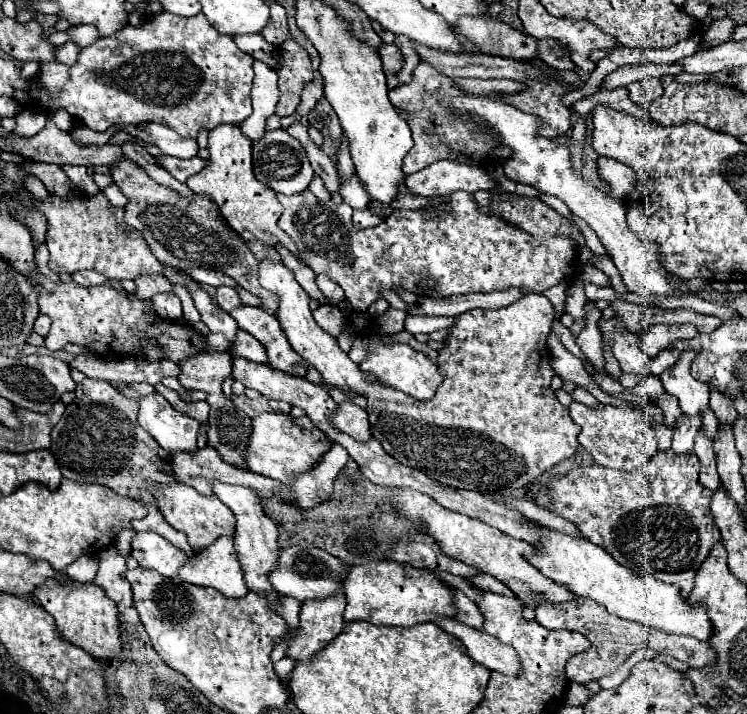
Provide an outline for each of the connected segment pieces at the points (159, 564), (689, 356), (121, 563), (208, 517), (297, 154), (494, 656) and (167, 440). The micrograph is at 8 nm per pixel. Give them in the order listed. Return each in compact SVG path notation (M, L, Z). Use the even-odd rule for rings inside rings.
M139 532L131 546L131 556L139 562L141 568L157 570L167 578L175 578L179 568L189 560L185 552L181 552L155 532Z
M685 350L679 356L679 362L665 370L659 378L667 394L673 394L679 400L679 406L685 414L703 414L709 406L709 386L691 376L691 362L695 360L695 350Z
M111 544L103 548L99 556L99 572L95 574L93 582L105 590L105 594L117 604L119 610L131 608L131 586L121 578L121 572L125 572L125 556L117 552L117 548Z
M175 482L173 486L165 486L155 490L155 498L159 500L159 510L165 520L179 532L187 534L189 546L197 552L205 546L211 546L219 536L235 536L235 516L217 496L201 496L195 488Z
M267 130L265 136L253 144L253 172L259 182L269 186L273 192L285 196L303 192L315 176L303 146L285 130Z
M437 618L435 624L439 628L443 628L445 632L457 636L465 648L467 654L487 666L489 670L507 674L507 676L517 676L521 674L521 662L519 656L515 654L515 650L503 642L499 642L495 636L489 636L487 632L479 632L479 630L471 630L469 626L457 622L455 618Z
M161 394L139 400L139 424L169 454L197 450L199 422L177 412Z

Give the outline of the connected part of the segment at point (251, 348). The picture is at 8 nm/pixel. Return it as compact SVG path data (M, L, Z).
M237 330L237 338L233 342L233 346L229 348L229 352L233 356L241 356L253 362L267 362L267 354L261 346L259 340L255 340L253 336L247 336L245 330Z

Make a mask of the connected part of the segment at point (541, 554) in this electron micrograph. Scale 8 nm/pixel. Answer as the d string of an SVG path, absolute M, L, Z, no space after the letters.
M543 528L541 534L541 550L537 548L535 556L527 556L531 564L535 564L547 578L561 582L573 590L573 594L591 598L607 608L607 612L625 618L635 620L647 626L655 626L659 630L665 630L669 634L687 634L695 636L697 640L707 642L713 634L713 624L707 616L707 608L703 602L691 604L689 600L683 600L679 586L659 582L651 576L639 576L631 568L621 566L597 544L591 544L583 538L571 538L563 532Z

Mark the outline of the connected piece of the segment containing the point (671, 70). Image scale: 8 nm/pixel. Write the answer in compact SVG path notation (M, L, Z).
M629 64L629 66L621 66L615 72L607 74L601 88L603 90L613 90L619 86L627 86L631 82L649 78L649 76L661 76L661 74L681 74L683 68L679 64L667 64L667 66L659 66L659 64Z

